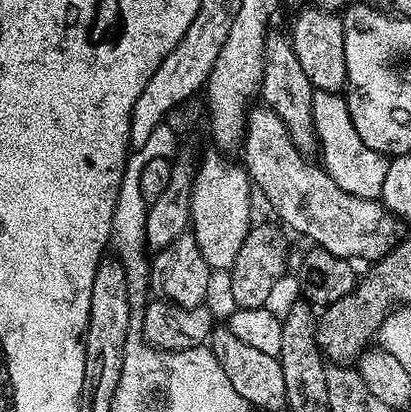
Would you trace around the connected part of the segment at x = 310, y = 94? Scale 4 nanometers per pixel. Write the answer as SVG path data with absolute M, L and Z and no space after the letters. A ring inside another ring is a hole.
M267 33L266 67L262 77L261 101L283 121L290 133L292 144L303 152L315 149L314 121L312 120L312 100L316 91L313 84L304 76L304 68L300 68L300 60L296 60L296 52L292 48L289 37L285 33Z

